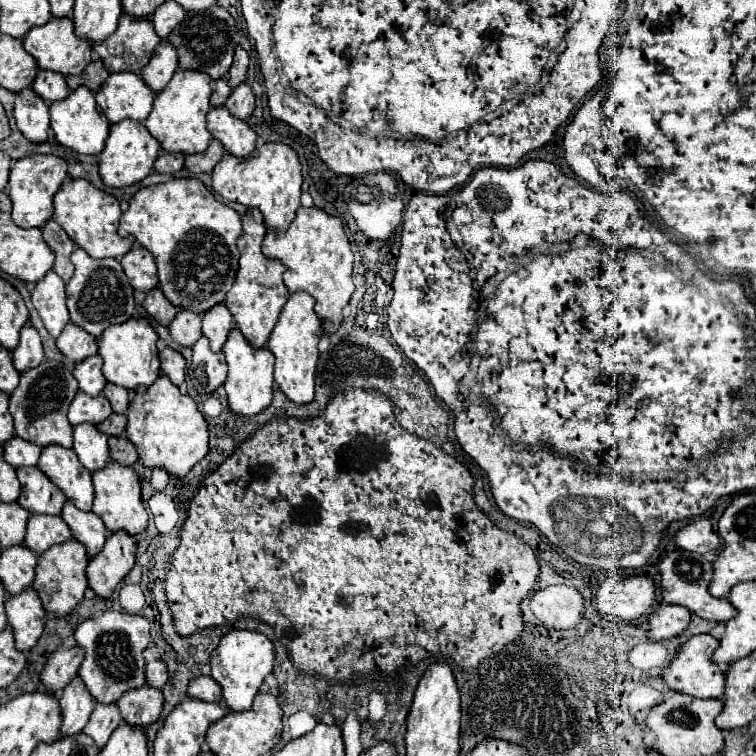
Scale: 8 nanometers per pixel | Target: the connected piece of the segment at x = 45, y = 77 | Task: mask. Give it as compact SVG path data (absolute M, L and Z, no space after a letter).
M40 70L36 80L32 82L32 90L46 102L58 102L64 100L70 90L66 86L64 76L60 76L58 72L48 72L48 70Z

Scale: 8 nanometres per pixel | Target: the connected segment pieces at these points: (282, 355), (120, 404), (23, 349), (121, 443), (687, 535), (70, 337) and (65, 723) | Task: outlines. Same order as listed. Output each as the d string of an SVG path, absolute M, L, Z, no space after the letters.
M306 292L292 294L282 308L280 320L276 322L266 346L276 356L274 382L286 394L286 398L298 406L310 404L314 400L314 372L318 362L318 342L322 334L322 324L314 312L312 296Z
M106 384L102 394L110 400L114 412L118 412L118 414L126 414L128 412L128 390L126 388L120 388L120 386L114 386L114 384Z
M26 324L24 330L20 332L20 344L12 352L12 360L18 372L26 372L28 368L36 368L36 364L44 362L44 350L38 332Z
M126 436L108 438L108 448L110 448L110 458L122 466L132 466L138 460L136 448L132 448L132 444L128 444Z
M700 518L700 520L690 522L690 524L680 528L674 534L674 544L680 550L688 550L688 552L696 552L696 554L706 554L710 550L716 550L720 540L714 534L712 524L706 518Z
M68 324L62 330L62 334L56 338L56 348L76 364L86 360L88 356L96 356L98 352L96 340L76 324Z
M74 678L60 694L60 712L62 712L62 736L76 736L86 726L94 710L94 700L84 688L80 678Z

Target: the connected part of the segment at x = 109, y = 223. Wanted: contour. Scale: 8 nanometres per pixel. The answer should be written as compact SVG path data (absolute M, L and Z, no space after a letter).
M68 180L62 184L62 188L54 196L54 216L64 232L72 238L74 244L78 244L82 250L86 250L92 258L122 258L134 244L134 238L122 238L118 236L118 220L120 220L120 204L116 198L106 196L102 190L96 190L86 180Z

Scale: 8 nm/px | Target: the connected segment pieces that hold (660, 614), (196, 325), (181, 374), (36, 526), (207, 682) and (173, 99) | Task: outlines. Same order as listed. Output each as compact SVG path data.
M664 604L656 608L648 618L646 618L648 630L646 636L650 640L666 640L666 638L676 638L680 636L686 626L690 624L690 612L684 606L670 606Z
M180 310L172 320L172 324L168 326L168 330L174 342L178 342L184 348L192 348L196 340L202 336L200 324L202 324L202 316L196 316L194 312L188 310Z
M166 348L160 352L160 368L162 368L162 374L176 386L180 386L186 378L186 362L182 358L180 352L172 350L172 348Z
M32 514L28 518L24 546L40 556L50 546L62 544L70 536L72 536L70 528L64 524L64 520L60 516L36 516L36 514Z
M200 676L194 678L188 684L188 696L196 698L196 700L204 700L204 702L222 702L222 694L220 694L220 686L210 678L210 676Z
M178 70L168 82L168 86L160 94L156 94L154 108L148 120L144 120L144 126L160 142L164 152L196 154L208 148L208 142L212 138L210 132L206 130L210 94L212 94L210 76L204 76L204 72L196 72L196 70Z

